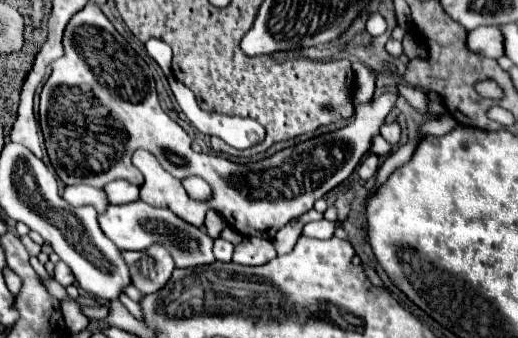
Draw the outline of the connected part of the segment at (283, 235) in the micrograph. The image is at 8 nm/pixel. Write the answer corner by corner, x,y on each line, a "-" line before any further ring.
311,209
311,211
303,213
301,217
293,219
291,223
287,223
287,225
275,235
275,239
273,239
273,245
275,245
277,253
289,253
289,251
293,249
293,245
297,243
299,235
301,235
301,231
303,231
303,227
305,227
305,223
309,223
309,221
319,221
319,219
323,219
323,213

